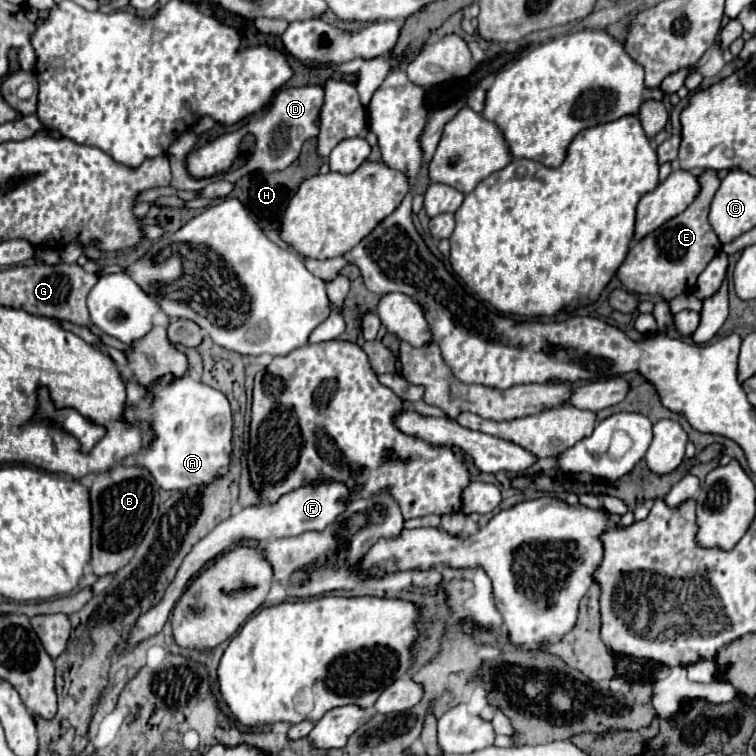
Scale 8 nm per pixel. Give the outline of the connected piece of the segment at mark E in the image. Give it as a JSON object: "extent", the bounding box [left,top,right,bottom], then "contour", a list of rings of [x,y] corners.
{"extent":[618,170,720,300],"contour":[[[718,170],[702,172],[702,186],[696,200],[676,218],[668,220],[664,226],[648,234],[642,242],[630,246],[630,252],[622,266],[618,268],[618,278],[624,288],[632,294],[652,294],[662,296],[664,300],[672,300],[680,294],[690,294],[696,286],[700,272],[708,266],[708,262],[720,252],[720,240],[708,224],[708,210],[712,196],[720,186]]]}

